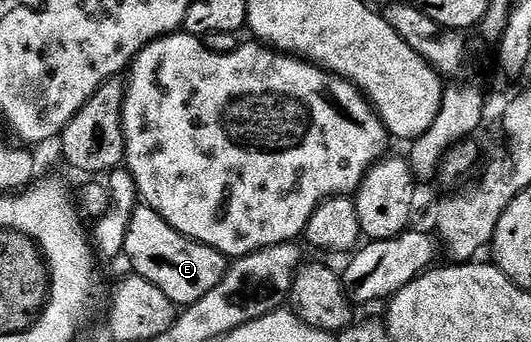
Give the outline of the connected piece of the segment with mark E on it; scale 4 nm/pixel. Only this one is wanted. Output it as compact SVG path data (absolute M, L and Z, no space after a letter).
M138 204L128 224L125 257L130 257L130 266L137 277L148 280L172 300L175 307L191 306L200 296L208 296L220 280L224 280L228 269L227 255L213 250L202 242L185 238L180 231L172 228L150 206Z

